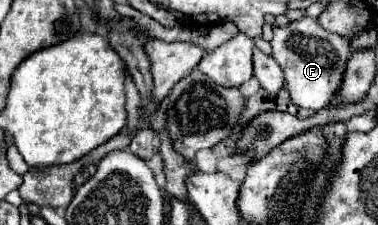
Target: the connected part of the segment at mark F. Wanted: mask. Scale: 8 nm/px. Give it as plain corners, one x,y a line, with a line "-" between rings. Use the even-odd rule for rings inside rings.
303,18
299,22
291,22
285,28
273,28
273,40
271,40
273,58
281,66
287,90
297,106
321,110
331,104
333,96
337,96
341,88
345,64
351,52
349,44
351,36
339,36
335,32
327,32
325,28
319,26
315,18

